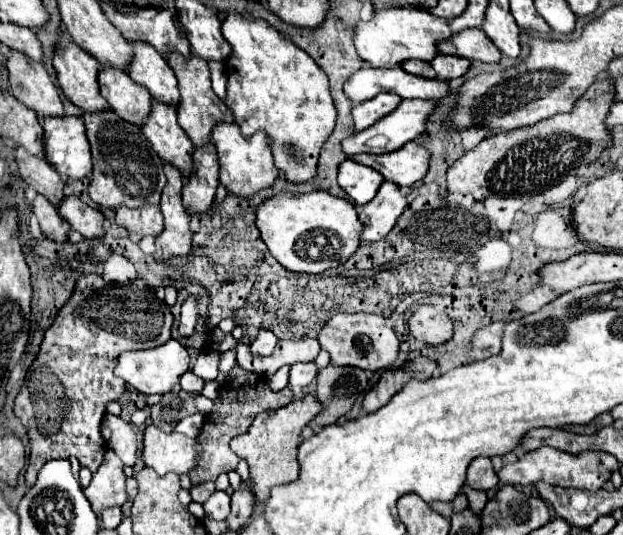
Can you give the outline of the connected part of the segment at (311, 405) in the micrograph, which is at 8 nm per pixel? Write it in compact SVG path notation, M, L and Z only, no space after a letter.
M307 393L299 399L293 399L289 405L271 411L271 413L261 413L255 417L253 425L249 427L247 433L235 437L231 441L231 449L249 463L251 469L251 481L253 481L253 493L257 501L265 501L269 497L269 491L273 485L283 485L291 483L299 475L299 461L297 461L297 447L299 447L299 437L301 429L315 419L315 415L321 411L321 403L315 395Z

